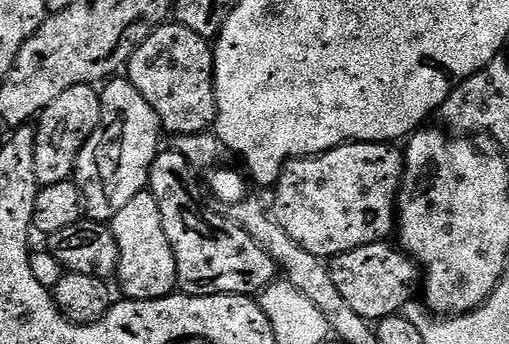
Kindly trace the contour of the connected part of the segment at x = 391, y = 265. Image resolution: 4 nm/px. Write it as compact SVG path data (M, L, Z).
M387 240L375 241L362 247L354 247L354 251L346 251L331 258L327 266L338 287L342 299L358 315L362 315L373 323L383 317L400 313L413 300L412 288L418 285L418 266L403 249Z

